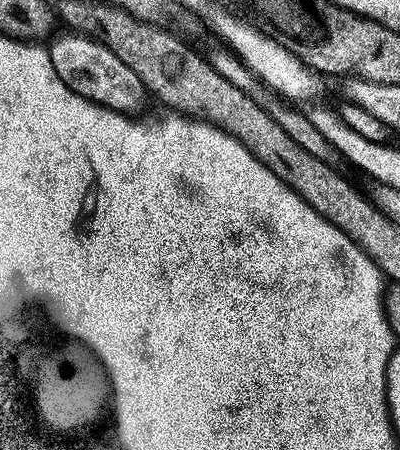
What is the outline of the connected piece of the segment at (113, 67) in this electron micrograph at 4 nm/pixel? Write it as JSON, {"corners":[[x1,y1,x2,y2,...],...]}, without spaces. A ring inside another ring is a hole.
{"corners":[[68,35,62,37,50,49,48,64,56,67,56,75,78,97,112,109,116,113,133,114,133,109,142,105,144,88,131,67,122,63,102,42,93,36]]}

